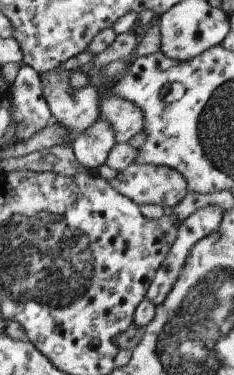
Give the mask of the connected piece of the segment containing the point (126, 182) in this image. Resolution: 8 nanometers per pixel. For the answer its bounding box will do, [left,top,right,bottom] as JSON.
[108,163,188,209]

